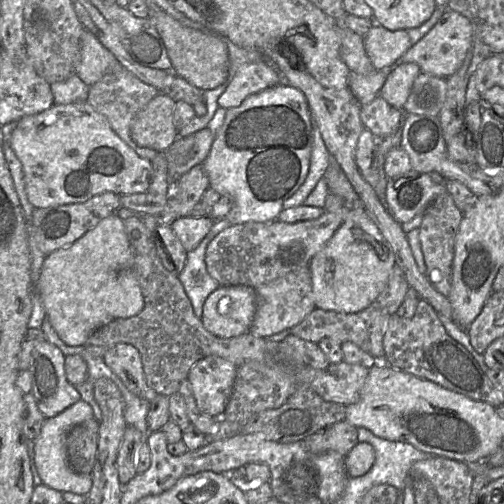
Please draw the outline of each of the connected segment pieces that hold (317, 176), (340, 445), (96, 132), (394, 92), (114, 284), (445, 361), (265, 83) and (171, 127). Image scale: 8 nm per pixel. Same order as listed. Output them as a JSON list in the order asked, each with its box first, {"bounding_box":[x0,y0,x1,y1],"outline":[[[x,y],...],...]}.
[{"bounding_box":[283,120,330,209],"outline":[[[313,120],[314,142],[310,157],[308,175],[299,189],[283,203],[283,209],[294,208],[304,204],[304,201],[315,188],[330,163],[330,153],[326,148],[318,124]]]},{"bounding_box":[303,420,359,457],"outline":[[[345,420],[317,431],[303,441],[306,449],[313,454],[335,451],[343,457],[359,443],[357,428]]]},{"bounding_box":[9,101,151,208],"outline":[[[88,101],[53,104],[42,112],[20,118],[10,133],[9,143],[22,163],[25,191],[34,208],[83,203],[105,192],[118,195],[145,193],[150,185],[151,161],[140,157],[128,146]]]},{"bounding_box":[380,63,421,109],"outline":[[[399,63],[389,73],[380,96],[396,109],[403,107],[410,95],[414,80],[421,72],[416,63]]]},{"bounding_box":[35,213,144,346],"outline":[[[117,213],[103,219],[73,244],[48,254],[35,290],[49,322],[69,346],[82,346],[97,329],[114,319],[139,314],[144,307],[140,283],[133,272],[133,250]]]},{"bounding_box":[383,300,503,407],"outline":[[[419,300],[412,318],[404,318],[397,313],[388,321],[387,330],[383,337],[383,348],[388,366],[405,373],[432,381],[448,390],[463,394],[476,400],[487,402],[493,407],[503,405],[501,394],[493,387],[486,373],[467,349],[452,339],[439,320],[437,312],[425,300]]]},{"bounding_box":[219,60,282,108],"outline":[[[267,60],[241,65],[219,97],[221,108],[238,107],[250,95],[282,83],[281,74]]]},{"bounding_box":[131,93,179,152],"outline":[[[164,93],[153,98],[134,118],[131,138],[141,147],[165,152],[179,137],[174,123],[176,102]]]}]

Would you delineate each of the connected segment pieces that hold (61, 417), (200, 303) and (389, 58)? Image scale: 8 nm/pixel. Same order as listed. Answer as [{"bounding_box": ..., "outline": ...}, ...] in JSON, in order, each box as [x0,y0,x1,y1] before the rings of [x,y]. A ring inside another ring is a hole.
[{"bounding_box":[34,400,94,495],"outline":[[[79,400],[54,417],[45,418],[40,433],[34,440],[36,468],[43,484],[62,493],[88,495],[92,487],[92,476],[72,469],[67,457],[66,438],[73,427],[92,418],[94,418],[93,410],[83,400]]]},{"bounding_box":[178,218,233,318],"outline":[[[226,218],[214,221],[214,224],[194,250],[187,252],[186,263],[178,277],[188,295],[194,312],[201,318],[207,297],[221,285],[207,271],[205,263],[206,248],[209,242],[223,230],[233,226]]]},{"bounding_box":[364,24,412,70],"outline":[[[375,24],[364,37],[366,53],[375,70],[393,66],[412,46],[406,30],[390,31]]]}]

